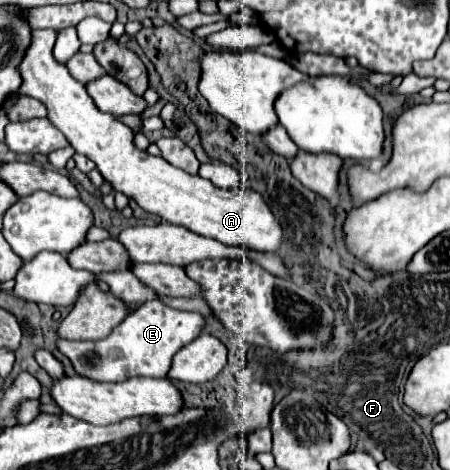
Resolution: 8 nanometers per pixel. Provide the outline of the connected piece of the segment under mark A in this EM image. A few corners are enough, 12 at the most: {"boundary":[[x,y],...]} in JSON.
{"boundary":[[34,31],[22,95],[42,101],[76,153],[164,221],[276,253],[258,191],[218,189],[134,147]]}

